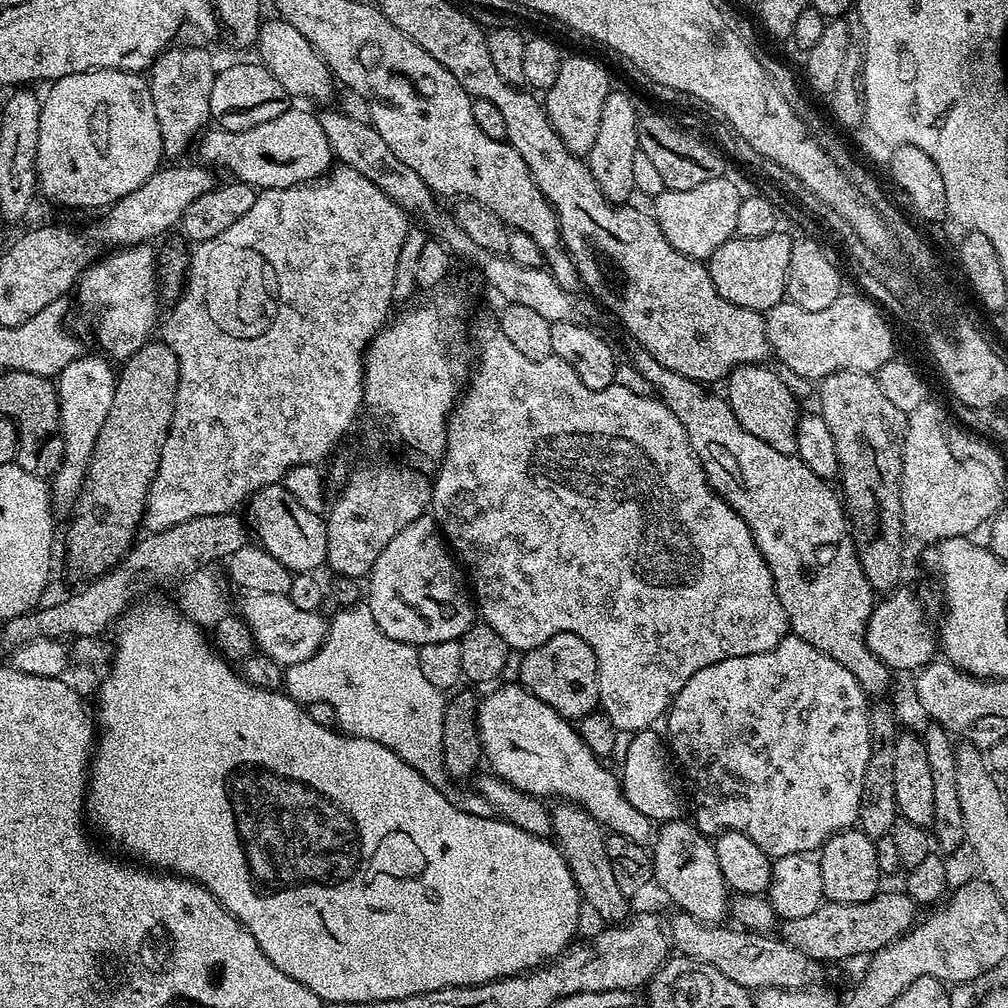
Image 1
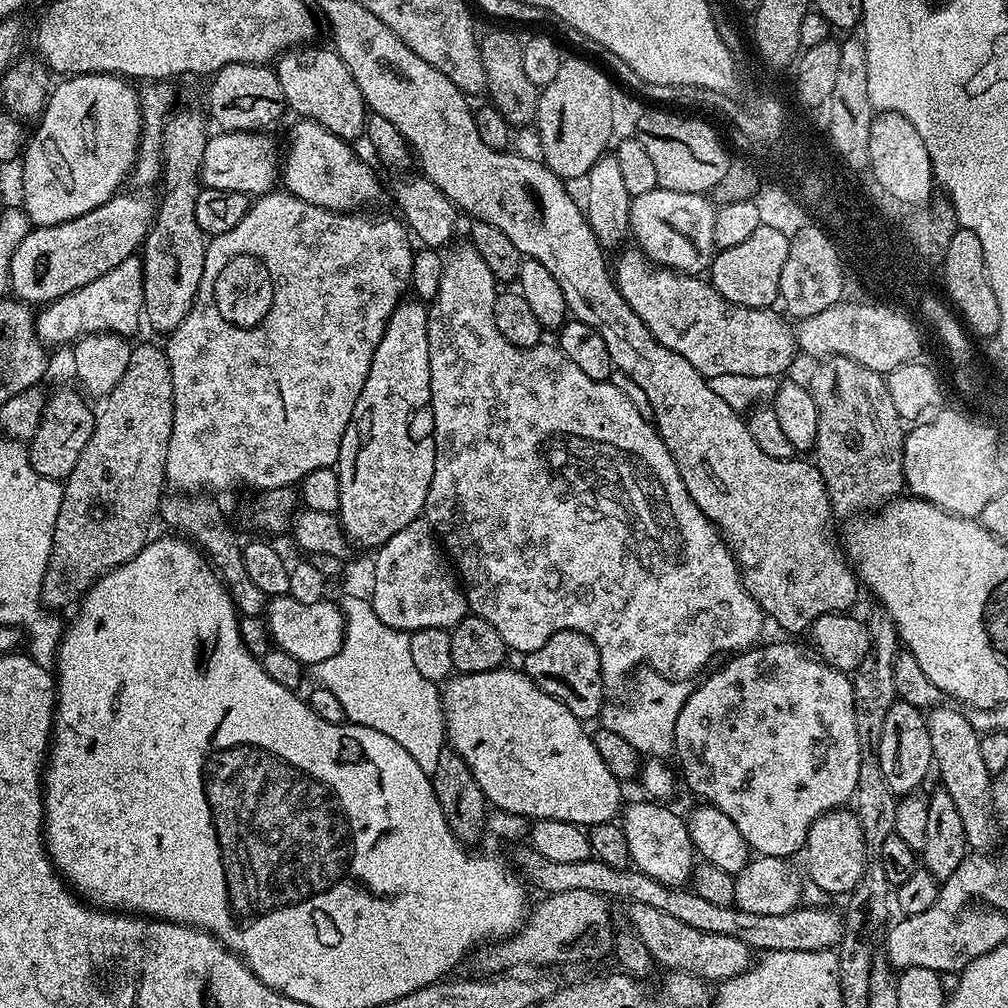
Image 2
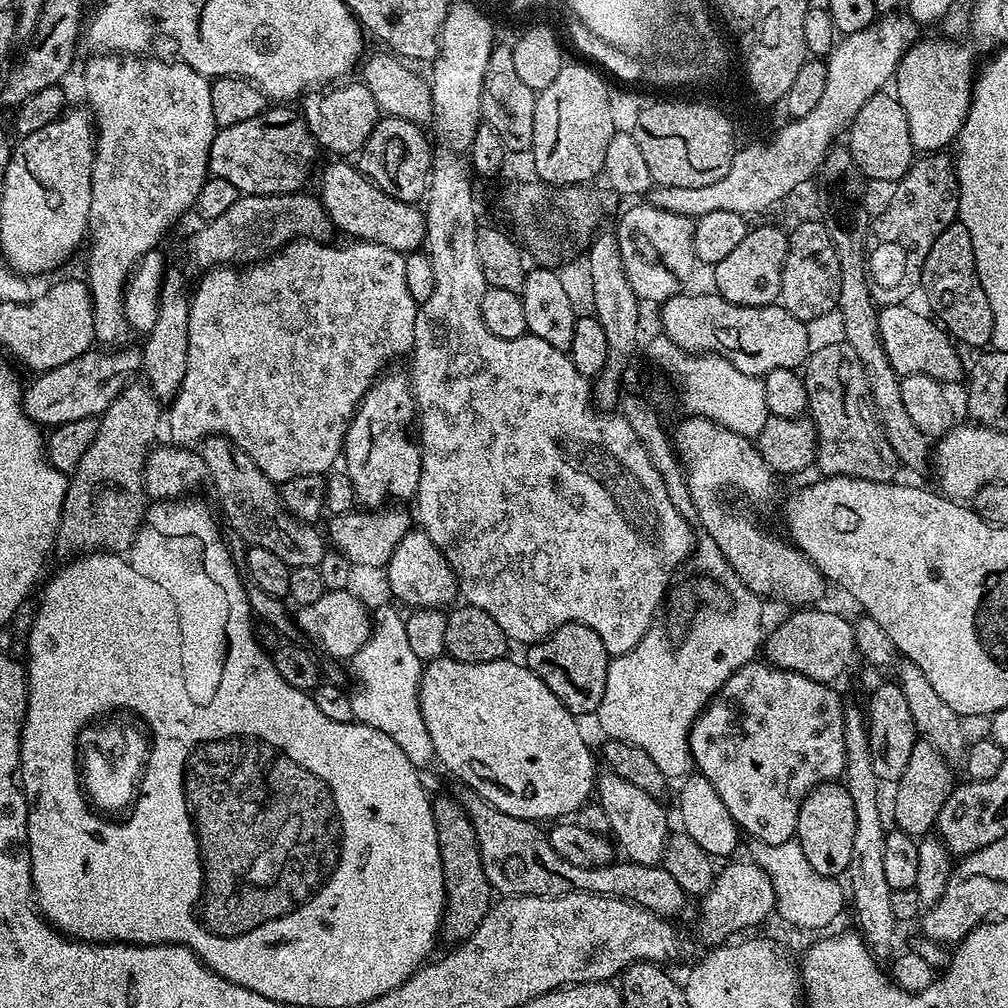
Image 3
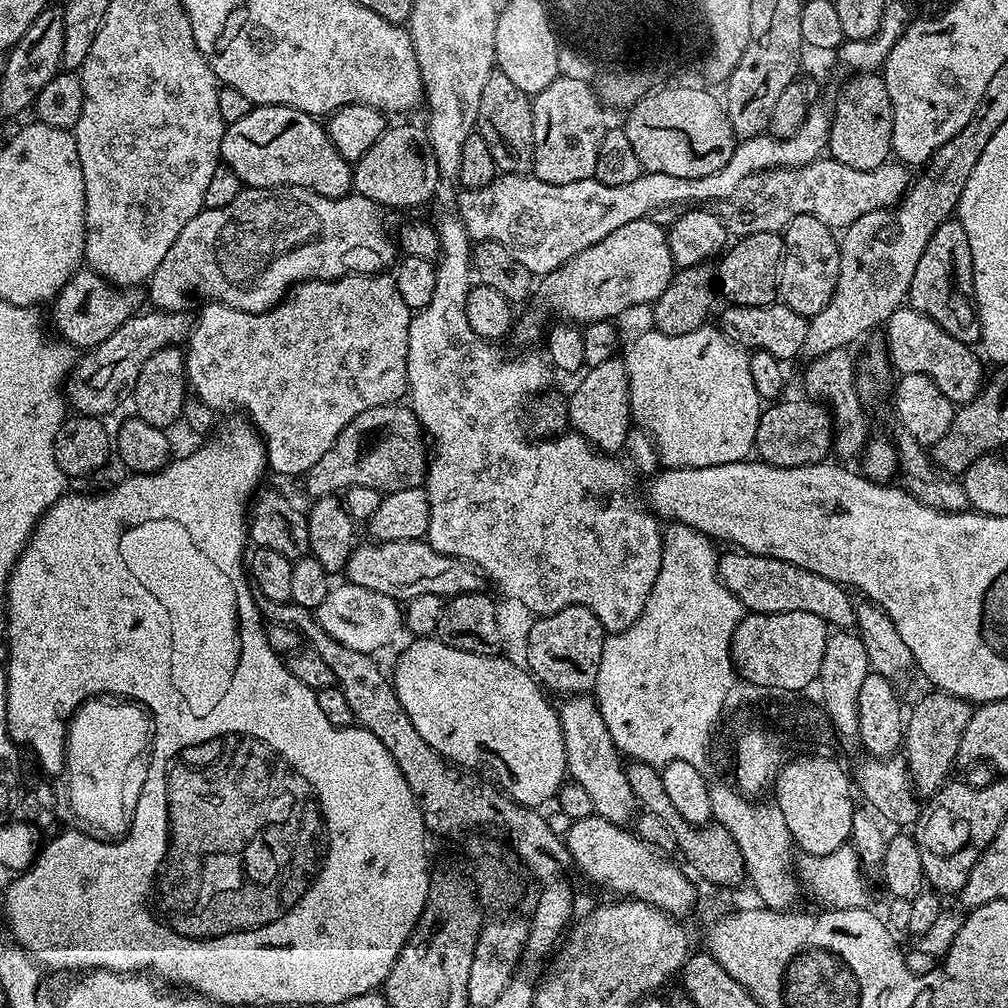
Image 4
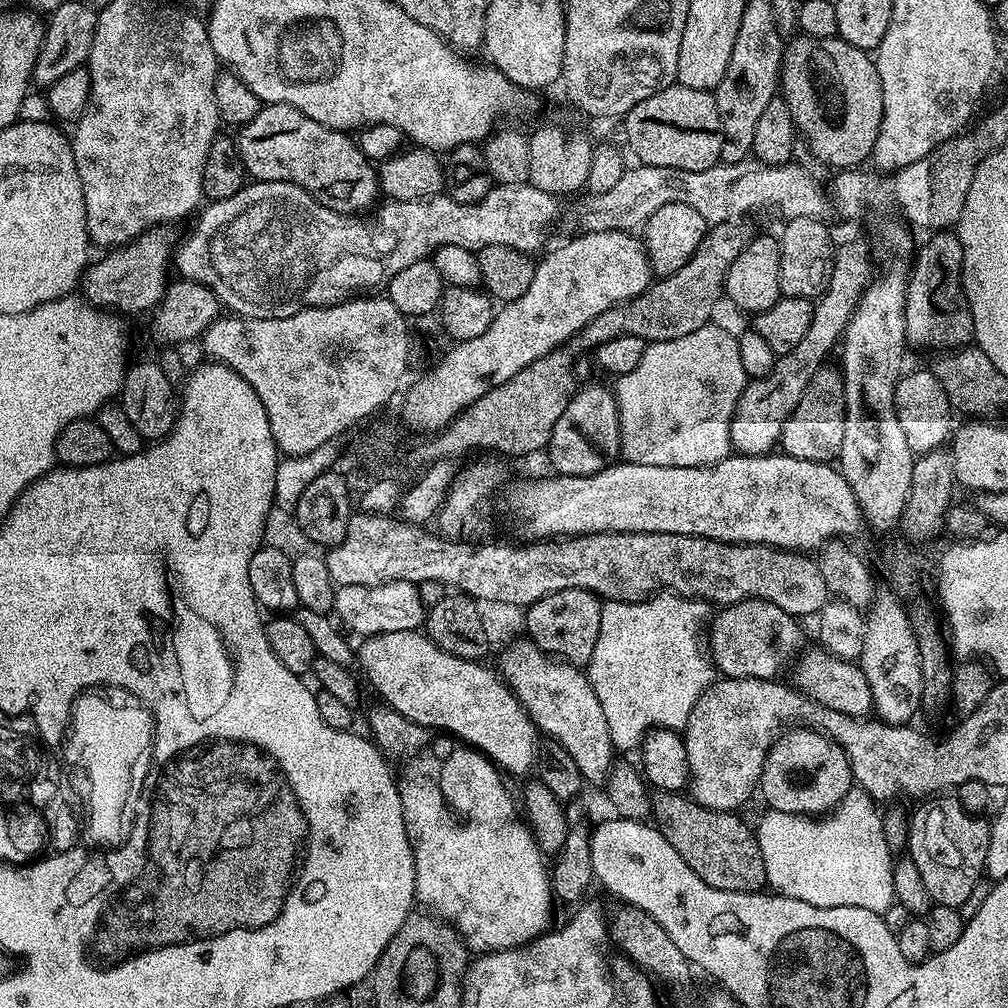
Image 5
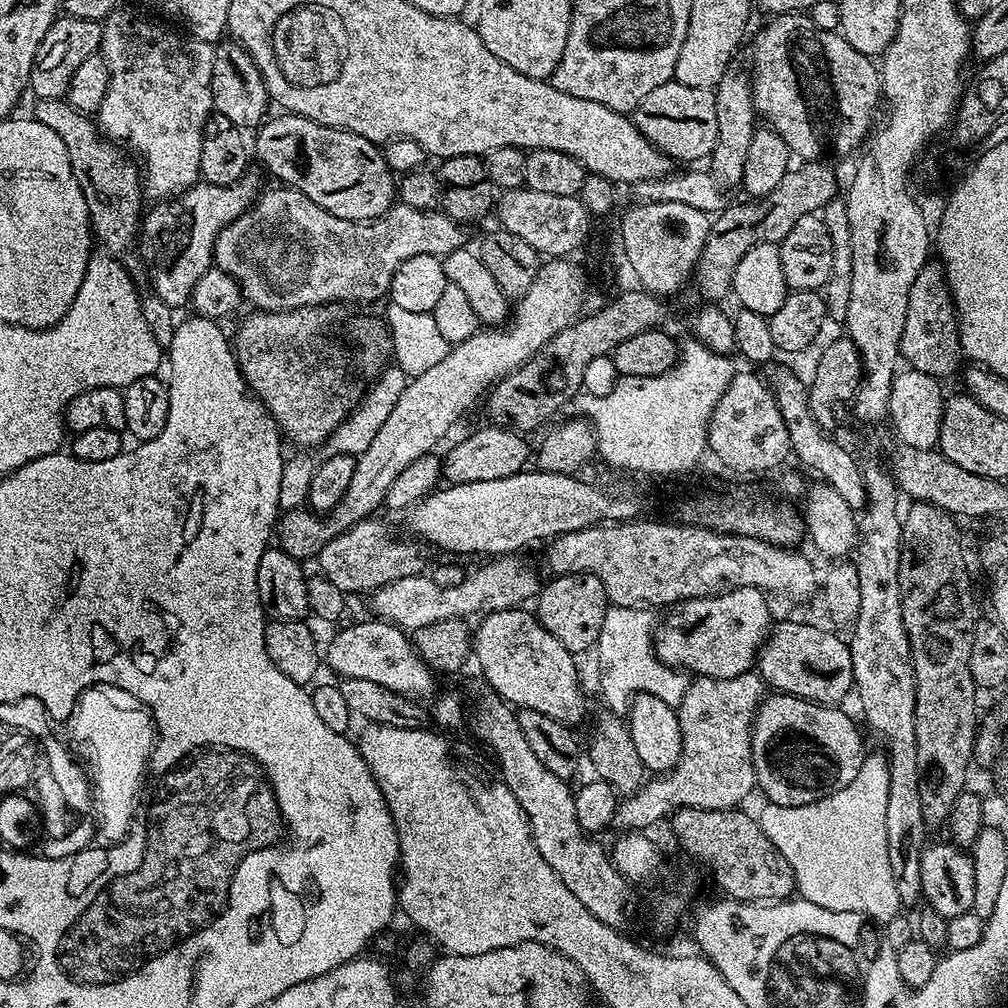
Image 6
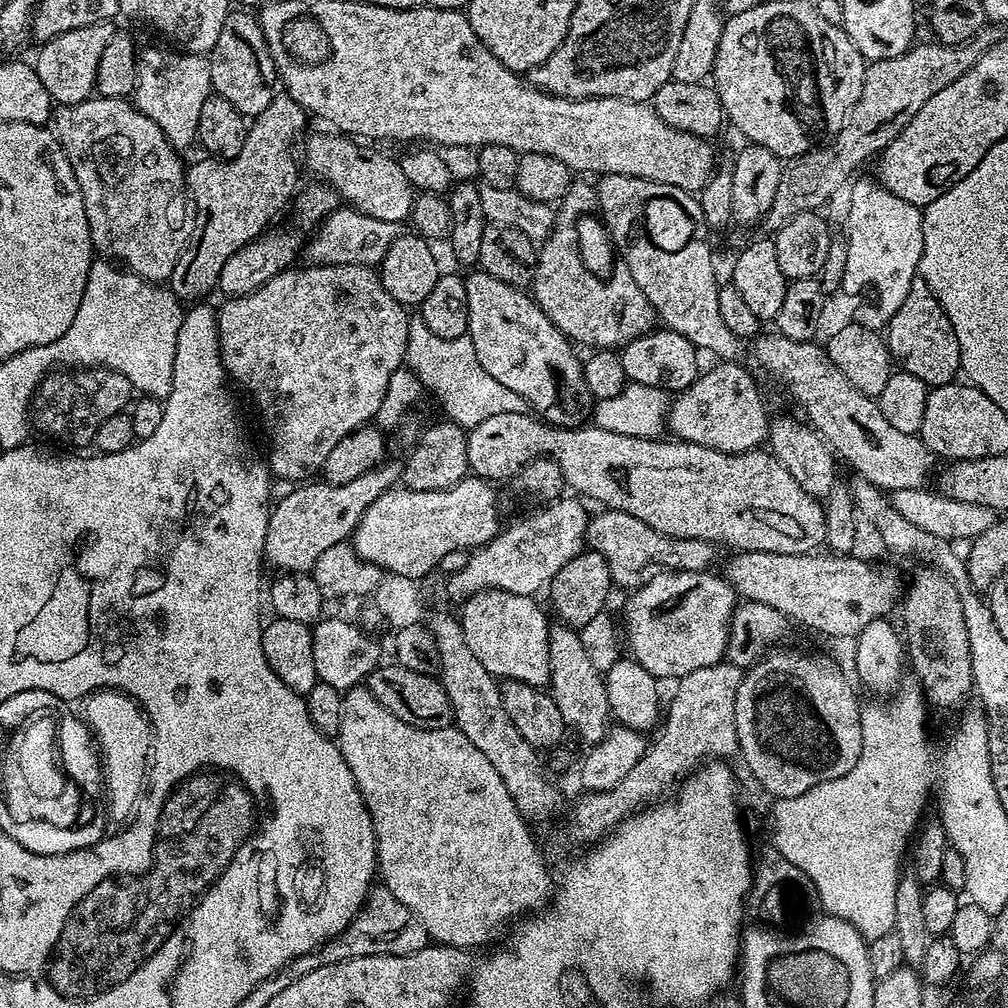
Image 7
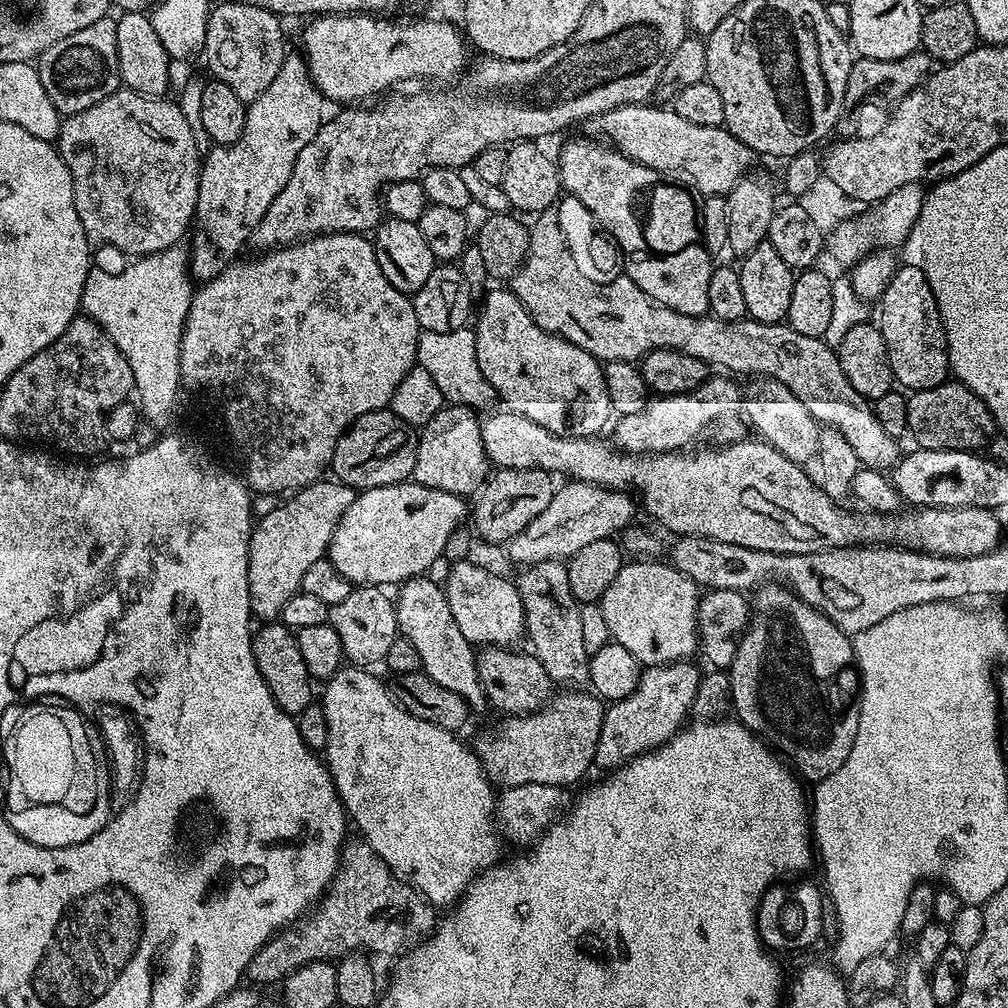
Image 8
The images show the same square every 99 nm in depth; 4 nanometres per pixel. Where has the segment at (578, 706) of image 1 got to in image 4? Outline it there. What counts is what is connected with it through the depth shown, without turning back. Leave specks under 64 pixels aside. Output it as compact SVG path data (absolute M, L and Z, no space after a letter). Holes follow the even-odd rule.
M566 606L549 616L541 616L531 621L528 628L528 661L526 667L549 693L588 694L595 689L599 663L606 633L602 622L586 606Z

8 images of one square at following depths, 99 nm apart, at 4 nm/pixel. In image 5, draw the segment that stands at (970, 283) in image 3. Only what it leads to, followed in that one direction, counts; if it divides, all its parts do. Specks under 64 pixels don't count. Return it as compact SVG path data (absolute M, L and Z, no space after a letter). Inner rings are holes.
M936 230L924 245L919 245L914 256L914 271L908 278L908 294L904 298L904 334L909 345L932 350L955 350L971 345L974 340L974 322L966 294L962 291L964 274L964 247L955 231Z

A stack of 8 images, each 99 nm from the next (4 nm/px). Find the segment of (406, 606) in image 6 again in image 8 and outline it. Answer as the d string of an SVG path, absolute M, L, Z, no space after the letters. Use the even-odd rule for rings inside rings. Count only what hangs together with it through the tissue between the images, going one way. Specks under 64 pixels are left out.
M574 479L564 483L568 484L562 485L561 488L559 485L553 491L550 506L546 506L546 510L542 510L538 518L534 518L514 539L508 541L508 556L514 563L520 564L519 566L547 560L567 561L569 556L578 554L582 546L615 537L635 521L632 519L636 516L638 504L627 491L603 488L597 484Z

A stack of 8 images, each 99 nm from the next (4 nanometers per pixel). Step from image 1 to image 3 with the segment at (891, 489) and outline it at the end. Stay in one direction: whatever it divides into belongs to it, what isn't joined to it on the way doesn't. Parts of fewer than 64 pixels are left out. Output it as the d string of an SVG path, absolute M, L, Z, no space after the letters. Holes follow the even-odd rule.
M839 342L839 344L824 344L813 351L802 365L802 375L806 394L808 395L808 412L813 426L816 428L816 462L815 467L821 468L824 476L849 476L850 478L882 482L895 481L898 461L890 442L883 434L872 404L871 390L868 388L866 370L858 360L854 347Z

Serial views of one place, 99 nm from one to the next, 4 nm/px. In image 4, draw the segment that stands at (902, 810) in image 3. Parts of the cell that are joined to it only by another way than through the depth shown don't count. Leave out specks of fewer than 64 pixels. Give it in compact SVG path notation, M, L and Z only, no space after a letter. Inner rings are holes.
M928 690L928 693L907 713L902 754L908 761L912 787L927 798L949 783L952 767L957 767L962 734L970 722L974 708L969 701L951 696L949 692Z

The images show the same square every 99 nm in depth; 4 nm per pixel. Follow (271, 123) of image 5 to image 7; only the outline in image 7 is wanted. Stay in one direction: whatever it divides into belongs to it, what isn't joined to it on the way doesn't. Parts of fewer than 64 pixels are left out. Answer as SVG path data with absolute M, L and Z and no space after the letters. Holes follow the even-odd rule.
M331 134L332 136L312 136L308 141L304 144L304 160L302 156L302 164L309 168L310 171L313 172L315 179L320 182L326 182L327 187L333 188L336 191L337 197L345 205L351 206L356 209L358 212L364 212L370 218L378 218L382 222L390 222L394 225L399 225L401 223L400 220L407 221L412 214L412 202L414 199L414 189L412 187L411 182L406 178L406 174L402 174L402 166L400 165L399 159L393 158L391 160L390 157L387 156L384 152L375 152L372 148L359 148L357 141L355 139L349 138L344 134Z

